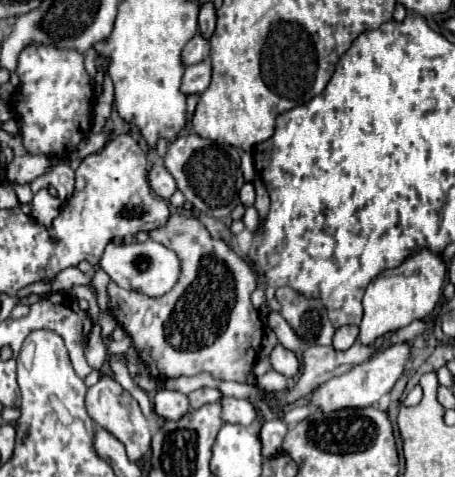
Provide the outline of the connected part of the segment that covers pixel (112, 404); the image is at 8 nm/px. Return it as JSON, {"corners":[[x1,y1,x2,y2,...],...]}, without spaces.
{"corners":[[102,375,100,381,92,387,88,387,86,393,86,411,90,415,90,419,104,427,106,431,110,431,118,441,124,443,126,447,126,455,130,461,138,461,144,453,150,451,150,425,146,421,146,417,142,415,138,401,112,377,112,375]]}

